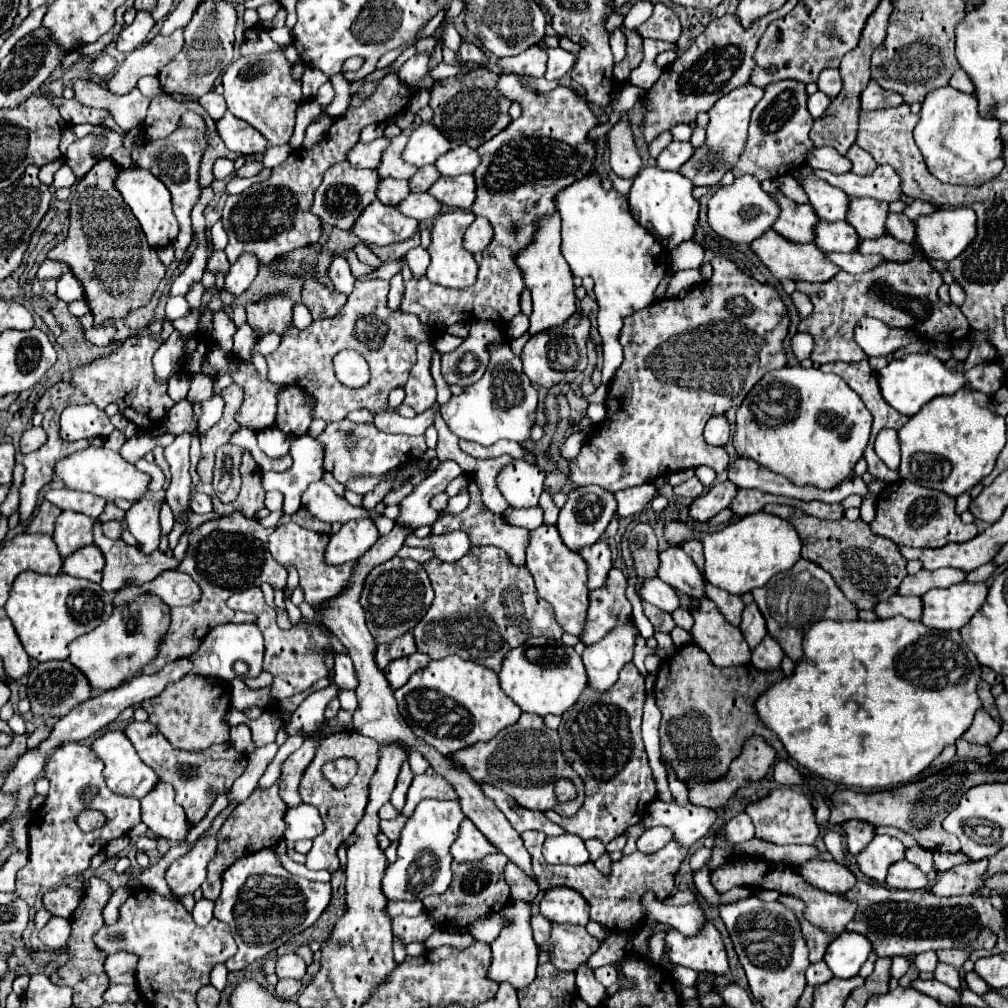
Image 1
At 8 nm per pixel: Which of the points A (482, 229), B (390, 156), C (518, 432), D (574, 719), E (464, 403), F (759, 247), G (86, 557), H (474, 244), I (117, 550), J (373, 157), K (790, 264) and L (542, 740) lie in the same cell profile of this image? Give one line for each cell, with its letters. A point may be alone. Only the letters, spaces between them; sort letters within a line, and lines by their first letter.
A H
B
C E
D
F K
G
I
J
L

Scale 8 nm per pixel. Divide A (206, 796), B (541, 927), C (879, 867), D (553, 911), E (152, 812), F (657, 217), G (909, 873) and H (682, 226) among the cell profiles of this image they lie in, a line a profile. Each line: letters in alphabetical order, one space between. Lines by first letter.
A
B
C
D
E
F H
G

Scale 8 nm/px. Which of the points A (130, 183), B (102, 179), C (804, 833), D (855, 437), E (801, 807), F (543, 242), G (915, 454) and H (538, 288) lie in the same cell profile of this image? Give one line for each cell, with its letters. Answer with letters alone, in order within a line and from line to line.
A
B
C E
D
F H
G

